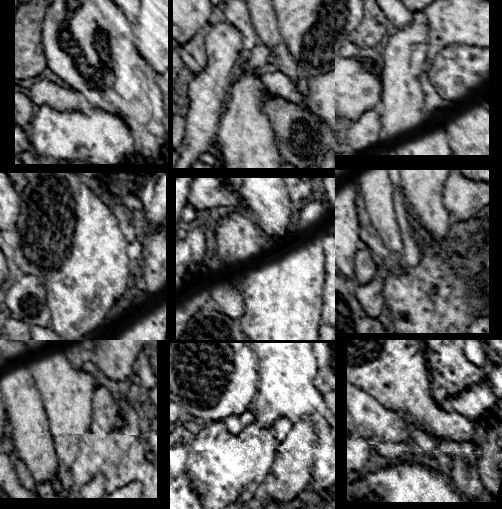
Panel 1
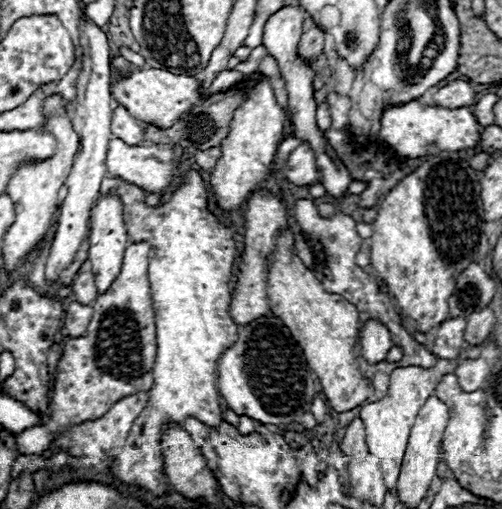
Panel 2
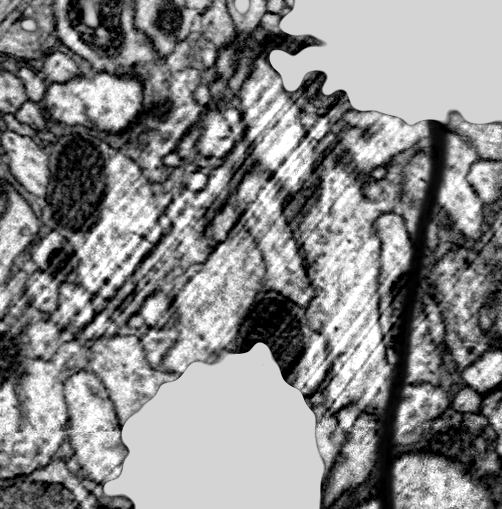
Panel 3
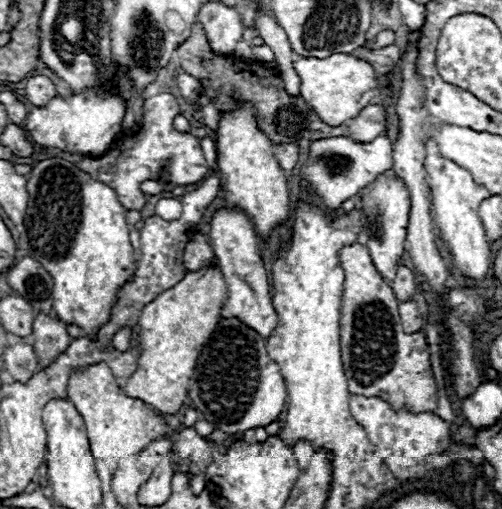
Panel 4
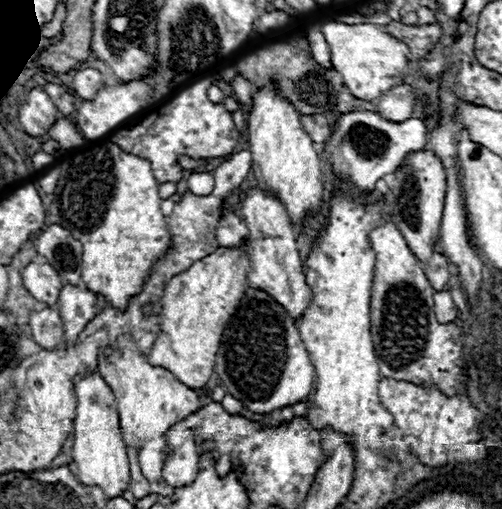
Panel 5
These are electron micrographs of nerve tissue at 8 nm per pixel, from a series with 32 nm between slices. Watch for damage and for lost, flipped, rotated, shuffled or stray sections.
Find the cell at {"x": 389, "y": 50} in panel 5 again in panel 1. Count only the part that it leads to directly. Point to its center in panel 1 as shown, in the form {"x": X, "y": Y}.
{"x": 344, "y": 86}

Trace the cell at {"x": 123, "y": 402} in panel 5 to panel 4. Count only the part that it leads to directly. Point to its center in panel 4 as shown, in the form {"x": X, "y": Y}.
{"x": 118, "y": 427}

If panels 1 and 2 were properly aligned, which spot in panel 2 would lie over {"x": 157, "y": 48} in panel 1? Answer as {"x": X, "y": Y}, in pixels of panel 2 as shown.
{"x": 356, "y": 36}

